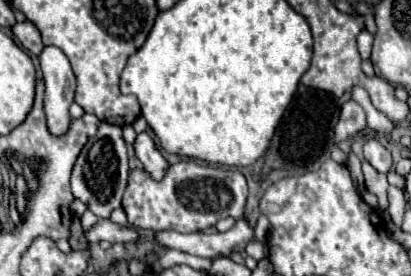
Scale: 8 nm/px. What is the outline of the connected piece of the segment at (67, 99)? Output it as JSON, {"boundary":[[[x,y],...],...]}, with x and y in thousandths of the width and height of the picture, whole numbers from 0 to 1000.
{"boundary":[[[112,167],[102,181],[97,246],[112,297],[107,399],[117,428],[117,471],[127,486],[156,486],[175,435],[165,391],[180,370],[185,275],[170,246],[161,196],[136,167]]]}

